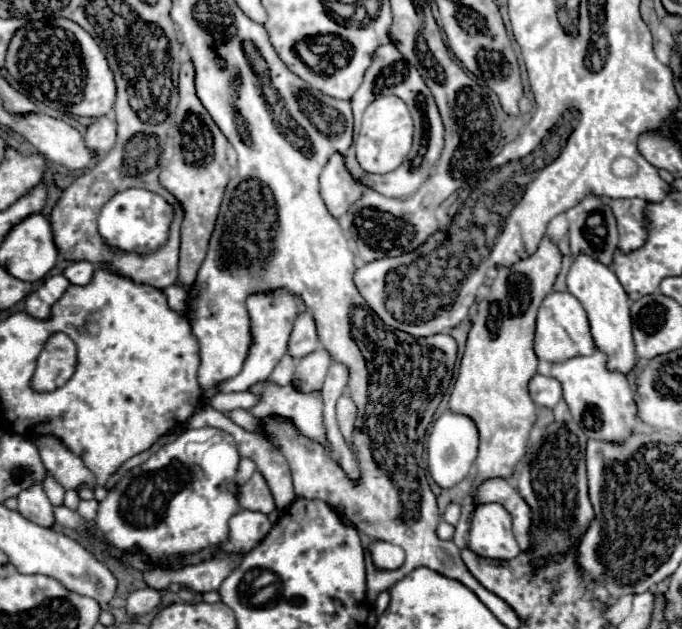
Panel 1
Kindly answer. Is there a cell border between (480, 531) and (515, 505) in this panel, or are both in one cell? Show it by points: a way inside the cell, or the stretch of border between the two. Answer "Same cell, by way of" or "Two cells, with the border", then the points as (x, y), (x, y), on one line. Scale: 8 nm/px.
Two cells, with the border (477, 504), (499, 503), (502, 504), (502, 507), (506, 508), (506, 511), (512, 516), (512, 531), (521, 551)

